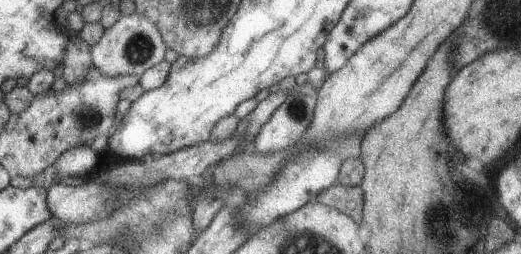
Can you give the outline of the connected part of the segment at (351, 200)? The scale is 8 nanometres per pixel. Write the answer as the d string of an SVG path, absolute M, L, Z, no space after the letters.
M336 180L334 185L320 191L314 201L333 207L351 217L356 223L360 223L365 202L363 195L360 186L345 186Z

